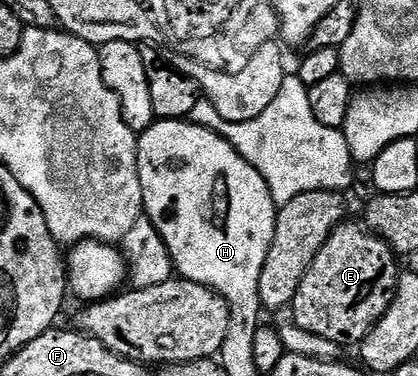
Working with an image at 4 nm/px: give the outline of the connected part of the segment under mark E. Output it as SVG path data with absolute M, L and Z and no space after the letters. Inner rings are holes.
M341 221L323 239L324 247L317 249L316 259L308 262L308 271L290 307L290 318L314 336L339 344L360 344L377 329L376 318L391 311L402 269L387 242L373 236L367 225L348 221Z

